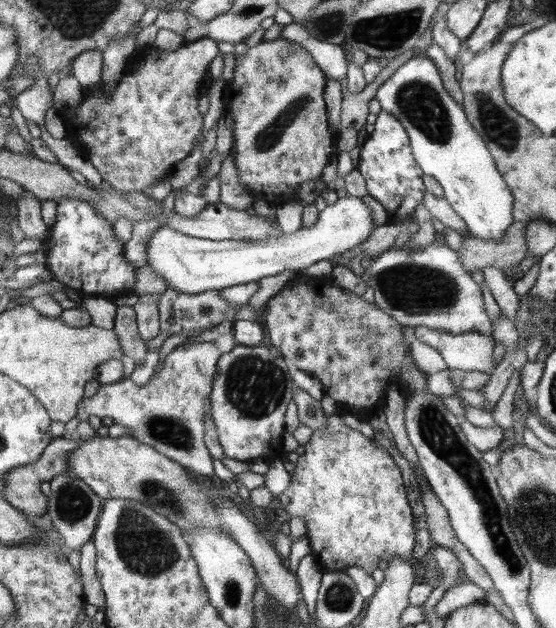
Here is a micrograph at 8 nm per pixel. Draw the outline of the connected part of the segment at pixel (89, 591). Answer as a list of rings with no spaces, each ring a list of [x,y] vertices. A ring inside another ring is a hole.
[[[93,541],[85,543],[80,552],[81,563],[79,570],[83,583],[84,602],[85,604],[95,605],[98,610],[102,609],[102,607],[105,607],[105,597],[95,570],[96,548]]]

